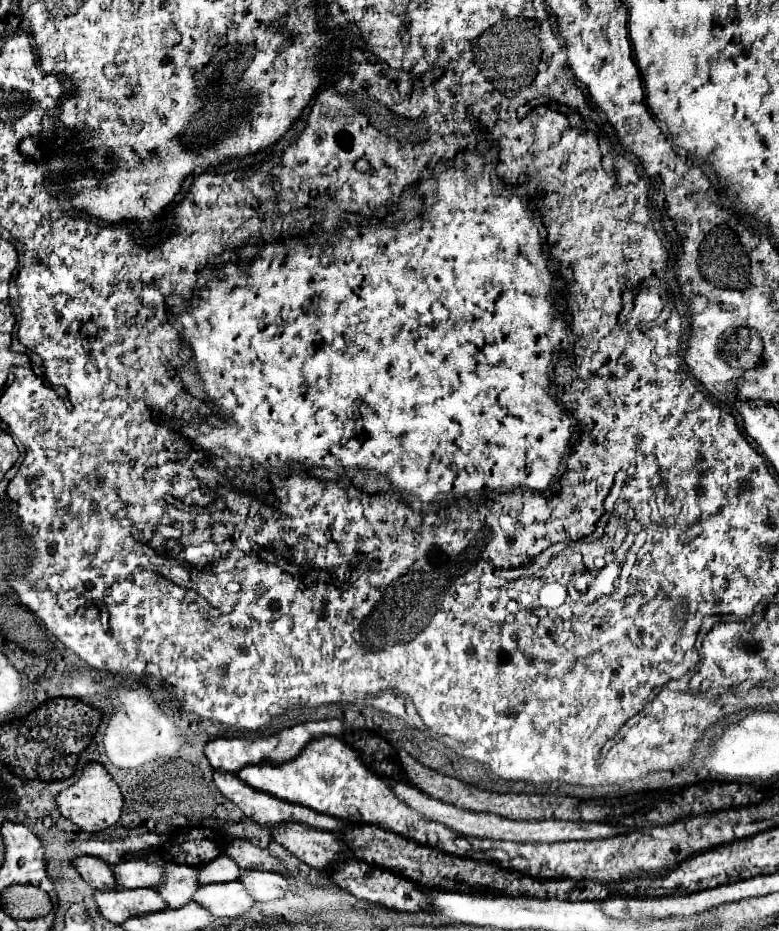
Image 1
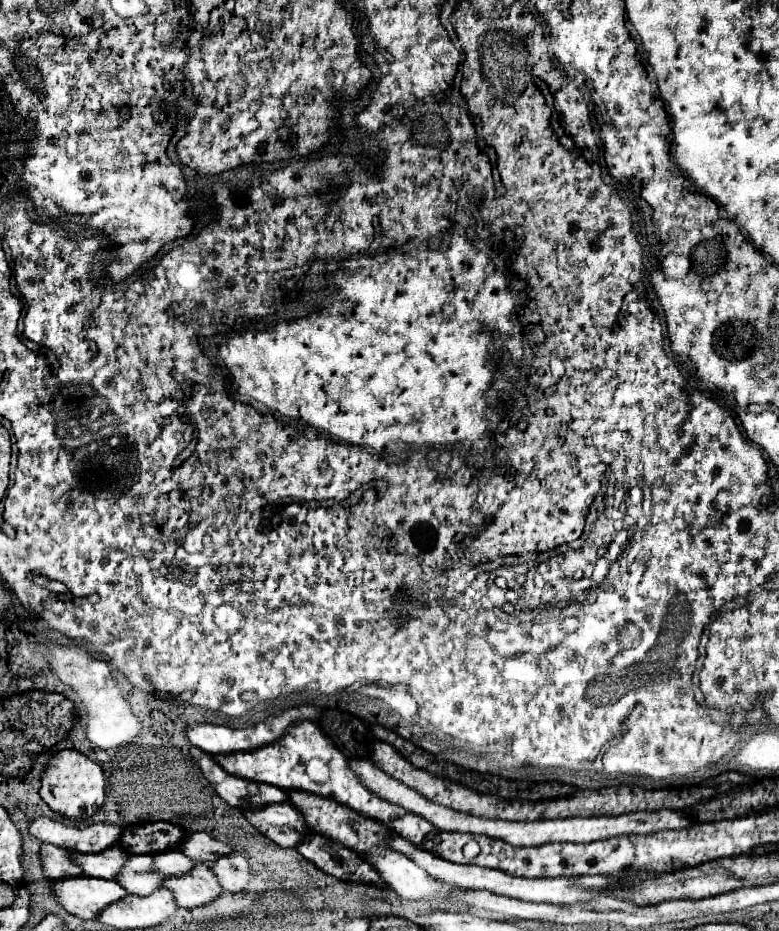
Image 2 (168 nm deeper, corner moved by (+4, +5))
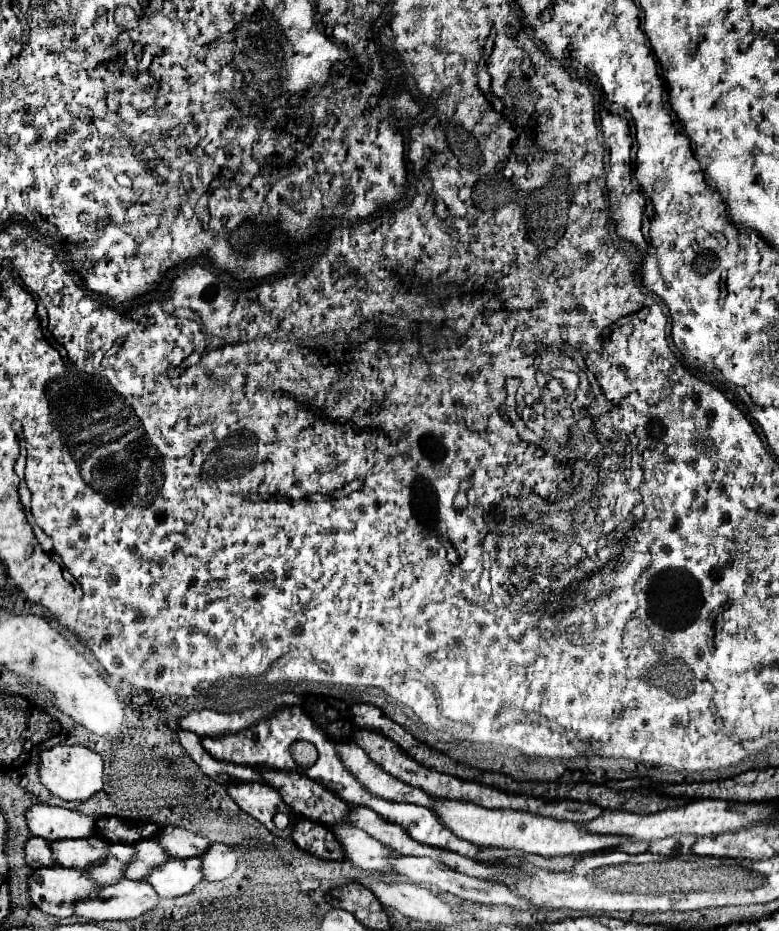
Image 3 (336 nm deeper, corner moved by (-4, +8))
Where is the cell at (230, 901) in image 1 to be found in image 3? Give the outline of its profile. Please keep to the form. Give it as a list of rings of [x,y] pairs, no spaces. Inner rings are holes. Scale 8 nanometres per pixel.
[[[173,858],[165,866],[155,868],[147,878],[147,882],[155,888],[155,892],[161,898],[177,898],[191,894],[191,890],[195,890],[201,882],[205,882],[201,870],[201,858],[187,858],[187,860]]]

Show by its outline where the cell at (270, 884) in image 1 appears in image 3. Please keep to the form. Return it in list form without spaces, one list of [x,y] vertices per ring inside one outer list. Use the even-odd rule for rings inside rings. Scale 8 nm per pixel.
[[[213,842],[203,854],[203,874],[207,880],[225,880],[237,870],[237,854],[223,844]]]

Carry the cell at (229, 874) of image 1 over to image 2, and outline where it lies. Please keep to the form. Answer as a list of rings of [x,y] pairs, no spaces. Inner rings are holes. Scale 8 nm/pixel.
[[[171,849],[171,851],[165,851],[165,853],[153,855],[153,869],[161,875],[167,875],[167,877],[189,873],[195,865],[197,865],[197,861],[191,861],[179,849]]]

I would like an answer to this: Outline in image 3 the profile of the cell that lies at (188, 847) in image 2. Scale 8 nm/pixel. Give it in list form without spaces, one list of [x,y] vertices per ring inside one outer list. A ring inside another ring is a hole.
[[[165,826],[157,842],[163,846],[163,850],[167,850],[167,854],[171,854],[173,858],[183,858],[183,860],[203,856],[211,844],[207,838],[177,826]]]

